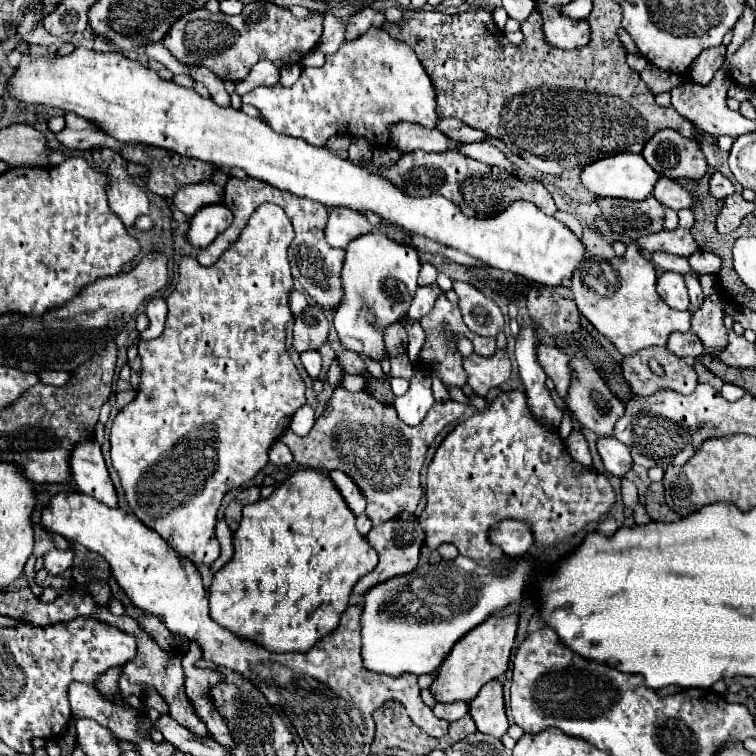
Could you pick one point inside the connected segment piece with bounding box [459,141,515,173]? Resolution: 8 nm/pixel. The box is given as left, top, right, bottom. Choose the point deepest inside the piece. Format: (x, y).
(485, 152)

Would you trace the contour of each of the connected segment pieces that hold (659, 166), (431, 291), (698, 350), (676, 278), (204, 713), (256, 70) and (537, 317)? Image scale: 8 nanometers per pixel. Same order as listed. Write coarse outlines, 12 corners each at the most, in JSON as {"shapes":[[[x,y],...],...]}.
{"shapes":[[[657,131],[641,155],[661,177],[701,179],[699,143]],[[437,283],[419,287],[407,315],[421,319],[441,295]],[[691,331],[671,333],[671,353],[697,359],[703,343]],[[667,271],[657,293],[679,311],[689,309],[683,275]],[[191,643],[183,659],[185,693],[209,733],[221,733],[225,747],[235,739],[211,703],[209,691],[223,673],[197,669],[199,645]],[[259,61],[237,83],[245,95],[261,85],[279,83],[279,67]],[[531,288],[527,307],[549,335],[579,329],[575,301]]]}

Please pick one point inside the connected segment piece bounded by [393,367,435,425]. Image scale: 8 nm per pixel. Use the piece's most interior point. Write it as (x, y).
(413, 406)

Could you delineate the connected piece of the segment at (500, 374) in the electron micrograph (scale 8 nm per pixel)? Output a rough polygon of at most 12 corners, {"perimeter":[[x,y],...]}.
{"perimeter":[[505,349],[493,357],[463,359],[471,389],[485,397],[505,383],[511,361]]}

